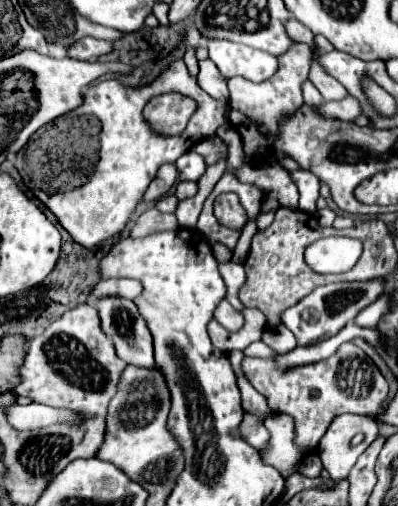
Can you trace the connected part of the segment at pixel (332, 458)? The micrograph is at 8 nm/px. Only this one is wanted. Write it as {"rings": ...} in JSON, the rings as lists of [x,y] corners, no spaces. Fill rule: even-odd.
{"rings":[[[364,415],[336,417],[318,443],[318,455],[332,479],[346,479],[356,459],[378,437],[378,423]]]}

